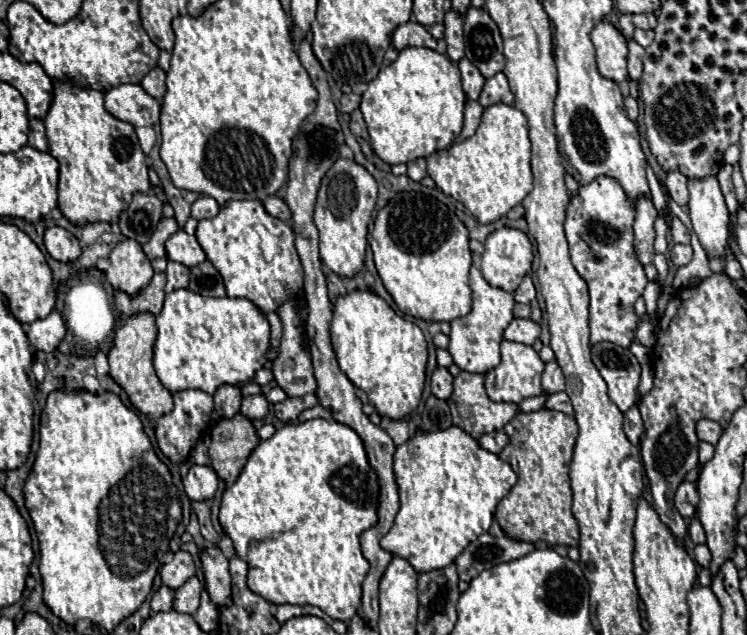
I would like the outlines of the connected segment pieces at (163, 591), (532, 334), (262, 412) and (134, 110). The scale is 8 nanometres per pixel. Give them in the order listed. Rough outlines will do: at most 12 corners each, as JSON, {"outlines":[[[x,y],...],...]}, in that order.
{"outlines":[[[162,586],[150,600],[152,612],[172,610],[174,590]],[[514,318],[504,332],[506,340],[532,346],[540,324]],[[248,396],[242,400],[240,412],[248,420],[264,420],[268,400]],[[138,84],[106,92],[106,110],[138,126],[160,122],[160,102]]]}

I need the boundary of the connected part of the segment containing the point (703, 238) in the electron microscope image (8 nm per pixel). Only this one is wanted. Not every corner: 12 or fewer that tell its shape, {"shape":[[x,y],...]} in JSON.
{"shape":[[690,180],[688,214],[706,256],[726,258],[718,180]]}

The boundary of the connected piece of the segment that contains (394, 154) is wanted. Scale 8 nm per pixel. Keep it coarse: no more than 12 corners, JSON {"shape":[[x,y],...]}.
{"shape":[[404,48],[362,94],[372,150],[392,164],[462,130],[460,70]]}

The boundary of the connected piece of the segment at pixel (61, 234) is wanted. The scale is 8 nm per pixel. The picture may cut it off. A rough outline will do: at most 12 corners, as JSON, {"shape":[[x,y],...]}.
{"shape":[[64,228],[46,230],[44,246],[62,264],[82,254],[76,236]]}

